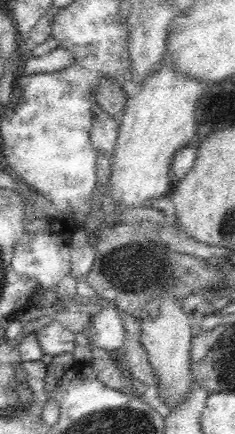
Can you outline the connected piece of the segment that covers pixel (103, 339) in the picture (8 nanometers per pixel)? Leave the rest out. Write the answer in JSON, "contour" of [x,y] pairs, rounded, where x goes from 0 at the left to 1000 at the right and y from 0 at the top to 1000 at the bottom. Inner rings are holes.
{"contour":[[[438,700],[434,717],[391,733],[374,776],[383,797],[494,816],[528,793],[545,767],[532,760],[523,730],[528,724],[511,721],[477,700]]]}

